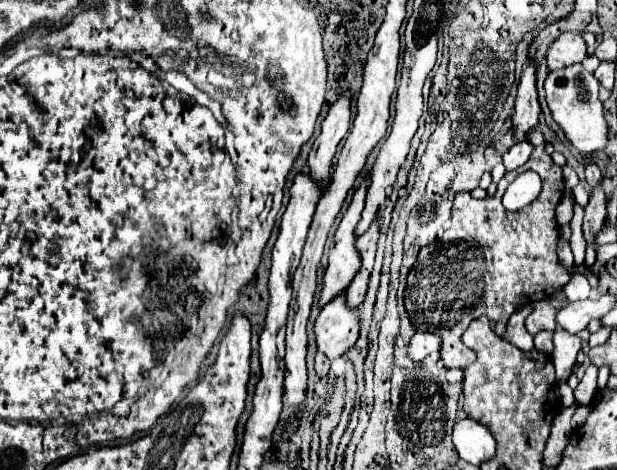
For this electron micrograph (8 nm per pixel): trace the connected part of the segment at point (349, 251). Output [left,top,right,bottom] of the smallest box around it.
[319,173,369,305]

